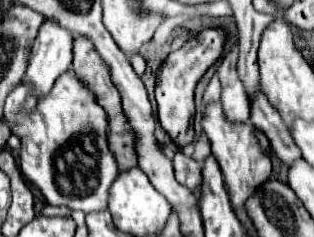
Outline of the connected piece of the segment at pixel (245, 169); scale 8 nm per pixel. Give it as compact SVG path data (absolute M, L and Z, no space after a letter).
M210 102L204 106L204 116L202 116L202 132L210 140L212 156L218 160L220 170L224 174L226 188L232 196L232 204L236 212L240 212L240 204L248 198L248 192L252 188L258 188L272 172L272 162L268 154L260 148L260 142L256 138L256 128L252 124L242 124L242 122L228 122L222 110L222 102Z

